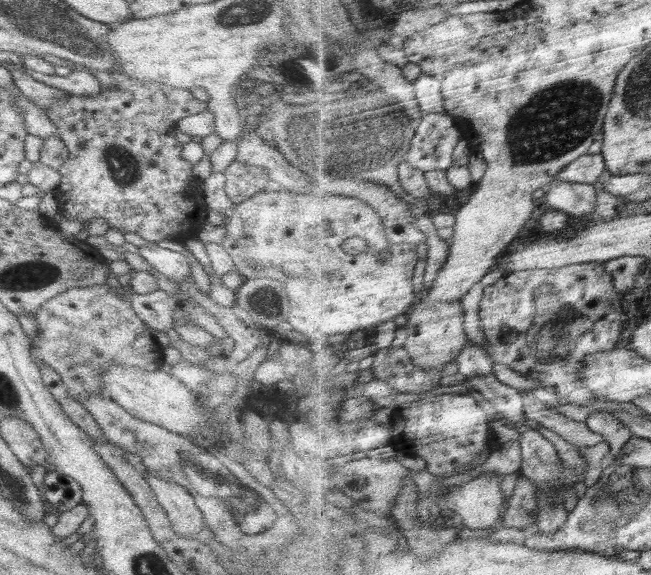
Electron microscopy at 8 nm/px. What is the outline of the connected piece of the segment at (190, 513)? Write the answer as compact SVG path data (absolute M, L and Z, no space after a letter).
M146 470L145 479L158 498L160 506L167 512L172 526L176 526L174 530L180 536L196 538L198 532L204 528L204 522L202 512L194 504L194 498L184 490L184 487L168 482L152 471Z

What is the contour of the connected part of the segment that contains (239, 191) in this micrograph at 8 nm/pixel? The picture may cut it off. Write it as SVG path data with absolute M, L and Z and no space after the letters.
M234 161L226 177L227 197L238 204L266 188L271 178L265 168Z

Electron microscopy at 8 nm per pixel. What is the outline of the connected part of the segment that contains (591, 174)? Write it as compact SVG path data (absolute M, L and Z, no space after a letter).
M602 152L585 154L558 174L558 179L566 182L583 182L594 185L606 171L607 164Z

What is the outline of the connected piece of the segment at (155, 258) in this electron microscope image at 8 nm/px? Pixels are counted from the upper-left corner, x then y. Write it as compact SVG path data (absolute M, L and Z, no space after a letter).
M152 243L140 246L138 253L151 267L163 274L173 284L182 280L181 286L184 288L188 283L192 283L190 262L184 252L172 252L172 250L160 248L156 243Z

